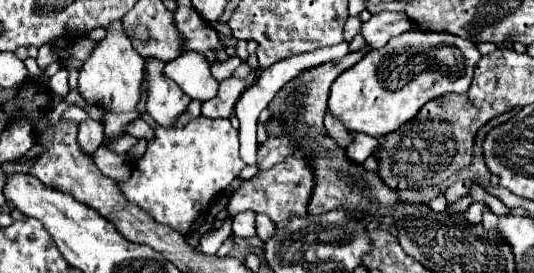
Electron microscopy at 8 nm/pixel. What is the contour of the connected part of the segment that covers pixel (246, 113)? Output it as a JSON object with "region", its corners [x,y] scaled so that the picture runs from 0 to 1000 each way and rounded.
{"region":[[[642,150],[635,165],[620,165],[620,172],[601,172],[601,179],[590,179],[582,194],[567,194],[567,201],[549,201],[549,209],[537,209],[530,223],[519,223],[515,238],[493,253],[481,282],[481,297],[455,333],[451,363],[444,370],[440,385],[440,421],[448,429],[448,495],[451,495],[451,582],[463,597],[463,604],[478,604],[478,582],[481,582],[481,429],[485,414],[500,392],[500,377],[515,355],[515,341],[552,282],[552,267],[564,267],[567,253],[579,253],[579,245],[590,245],[590,238],[601,238],[609,223],[620,223],[620,216],[639,216],[642,201],[654,194],[654,158]]]}

